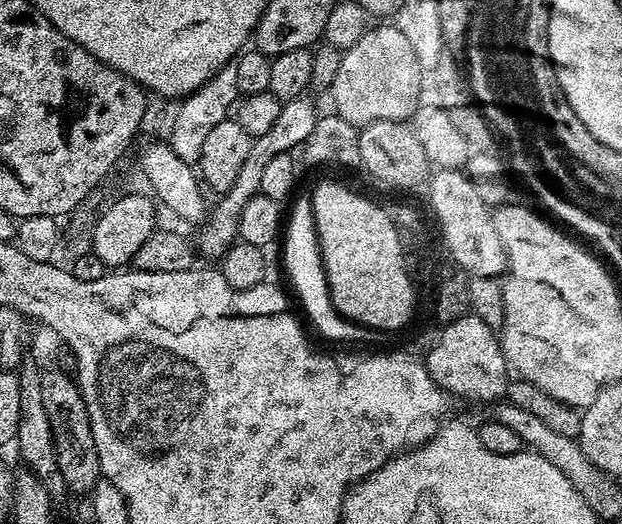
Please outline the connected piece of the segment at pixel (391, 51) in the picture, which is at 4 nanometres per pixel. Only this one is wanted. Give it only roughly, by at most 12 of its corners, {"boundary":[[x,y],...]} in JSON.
{"boundary":[[397,25],[342,52],[333,110],[359,129],[416,110],[418,58]]}

